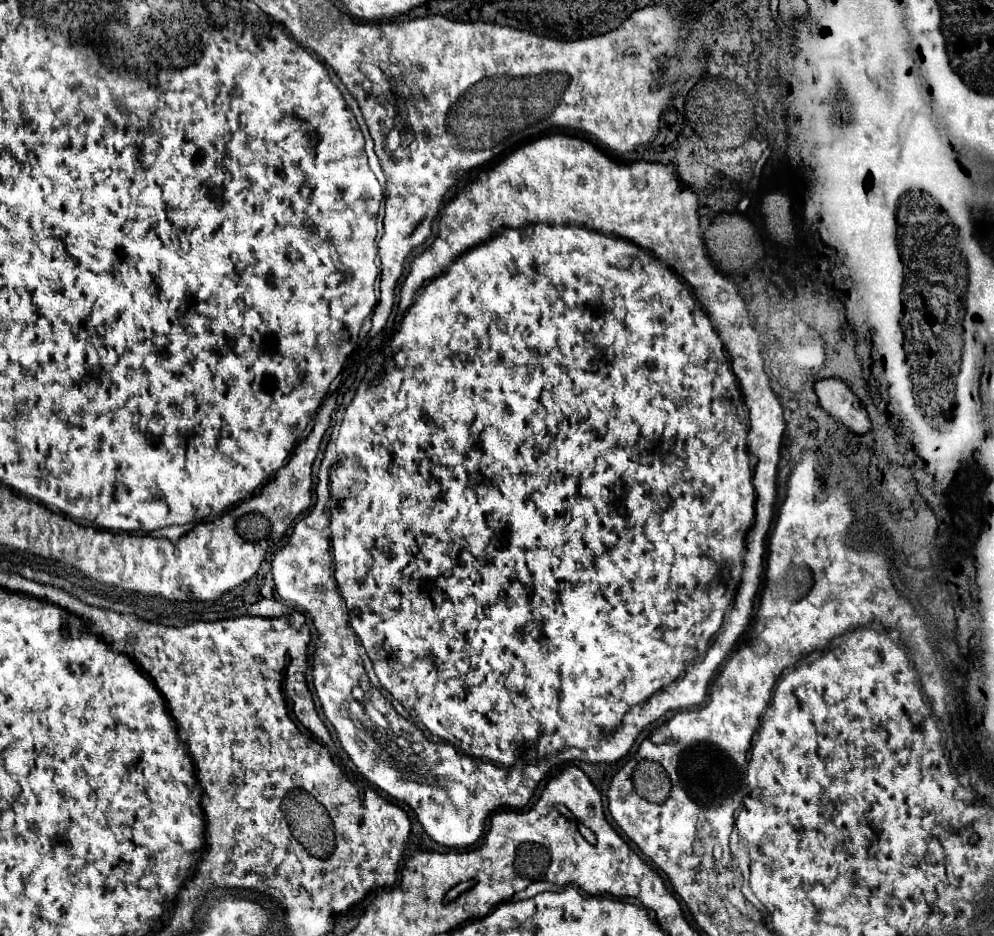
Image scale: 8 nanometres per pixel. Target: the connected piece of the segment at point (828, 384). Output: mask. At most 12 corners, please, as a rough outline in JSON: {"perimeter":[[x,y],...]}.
{"perimeter":[[836,378],[814,384],[820,406],[848,430],[866,434],[870,418]]}

